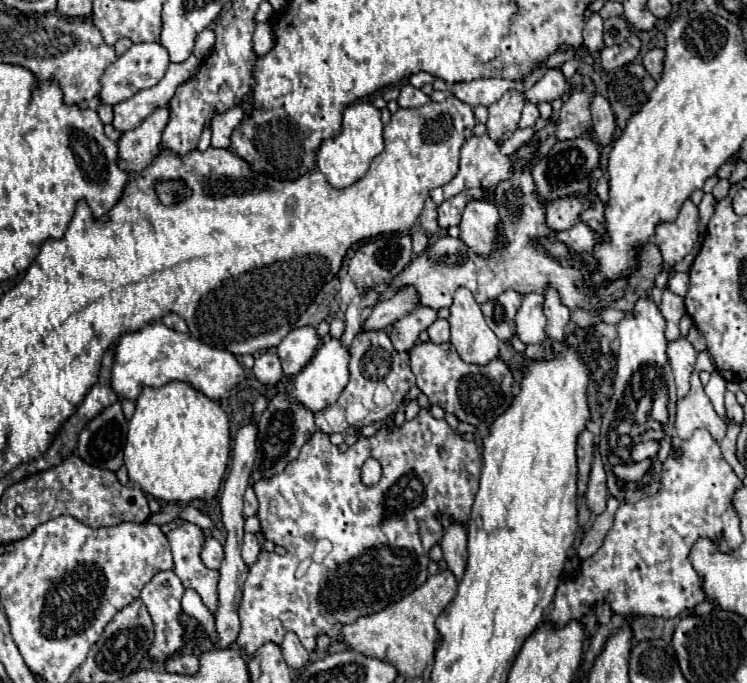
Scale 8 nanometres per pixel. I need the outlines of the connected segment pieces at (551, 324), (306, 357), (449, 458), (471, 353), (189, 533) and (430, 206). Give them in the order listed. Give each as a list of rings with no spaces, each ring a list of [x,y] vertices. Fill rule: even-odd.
[[[551,286],[545,292],[543,312],[547,316],[547,326],[545,326],[547,336],[551,340],[563,342],[565,332],[567,332],[567,324],[569,324],[569,308],[559,302],[559,294],[555,294],[555,290],[551,290]]]
[[[295,328],[283,342],[277,346],[277,356],[283,364],[283,372],[287,376],[295,376],[315,354],[319,346],[319,338],[315,334],[315,328]]]
[[[421,408],[413,420],[405,420],[401,428],[395,428],[393,418],[385,418],[383,426],[373,436],[359,436],[345,454],[329,442],[329,434],[315,432],[301,448],[299,456],[291,460],[281,474],[261,478],[253,484],[259,498],[257,518],[261,520],[263,536],[273,544],[283,546],[287,554],[259,554],[257,562],[249,566],[249,578],[245,580],[239,608],[241,632],[237,644],[251,656],[251,650],[255,650],[259,642],[271,638],[271,642],[281,644],[283,634],[291,630],[311,652],[315,650],[319,632],[335,638],[335,630],[339,630],[343,622],[351,622],[351,618],[359,618],[359,614],[383,610],[383,606],[389,606],[423,586],[427,580],[429,550],[441,542],[445,530],[453,522],[467,528],[481,468],[483,460],[475,442],[463,440],[445,420],[435,420],[425,408]],[[367,458],[375,458],[383,468],[383,478],[377,486],[365,486],[361,482],[359,474]],[[319,540],[329,540],[331,552],[321,564],[311,562],[301,578],[295,576],[299,562],[315,552]],[[379,548],[389,548],[393,554],[381,554],[383,550]]]
[[[467,288],[455,292],[451,304],[451,344],[469,364],[487,364],[499,356],[499,338],[487,326],[479,304]]]
[[[185,522],[183,526],[167,534],[171,552],[173,552],[173,572],[181,578],[187,590],[193,590],[201,596],[207,610],[215,616],[219,608],[217,600],[217,582],[219,572],[211,570],[201,560],[201,548],[205,544],[205,534],[199,526]]]
[[[431,198],[425,200],[425,208],[423,208],[419,222],[421,222],[421,228],[425,230],[427,236],[433,238],[437,234],[437,230],[439,230],[439,226],[437,226],[437,206],[431,202]]]

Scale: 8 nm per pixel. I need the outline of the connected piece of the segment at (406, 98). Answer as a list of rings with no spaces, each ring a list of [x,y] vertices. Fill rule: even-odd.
[[[405,84],[401,88],[401,96],[399,96],[399,106],[401,108],[421,108],[425,104],[431,102],[431,98],[427,94],[423,94],[419,88],[411,86],[411,84]]]

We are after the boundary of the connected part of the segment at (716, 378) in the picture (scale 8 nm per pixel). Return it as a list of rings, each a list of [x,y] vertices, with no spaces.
[[[715,370],[715,372],[711,372],[711,380],[709,380],[709,384],[705,386],[705,394],[709,396],[709,400],[711,400],[713,408],[715,408],[715,412],[717,412],[721,418],[725,418],[725,406],[723,406],[725,384],[727,384],[725,378]]]

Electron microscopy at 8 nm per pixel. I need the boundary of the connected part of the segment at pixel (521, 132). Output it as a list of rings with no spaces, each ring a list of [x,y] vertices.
[[[527,127],[525,129],[518,128],[506,142],[501,144],[501,153],[505,155],[513,154],[517,148],[524,142],[528,141],[534,134],[534,129]]]

